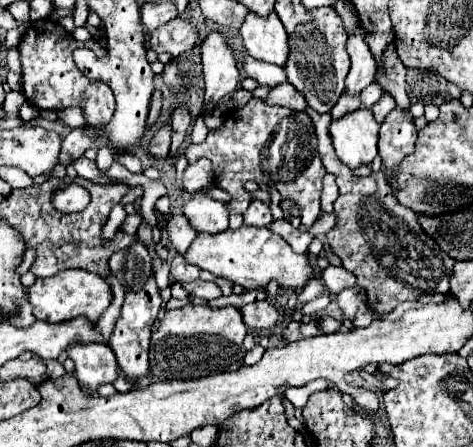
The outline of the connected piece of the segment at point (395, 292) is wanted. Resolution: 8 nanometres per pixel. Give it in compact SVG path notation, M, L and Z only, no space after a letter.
M311 107L307 109L307 113L315 123L315 133L319 139L317 151L323 159L323 165L329 173L337 175L337 185L339 185L339 197L335 201L335 213L339 217L339 223L333 231L327 233L327 243L341 257L341 265L357 277L357 285L367 291L367 305L371 307L371 311L389 313L403 301L419 301L423 295L449 293L449 281L451 281L455 259L445 255L445 251L441 251L437 243L429 239L425 231L421 231L421 225L417 223L417 213L403 207L397 201L397 197L393 195L393 187L383 175L383 171L371 173L367 177L355 177L353 171L345 167L345 163L341 163L341 159L333 151L333 143L329 135L329 125L331 125L329 113L321 115L317 111L311 111Z

